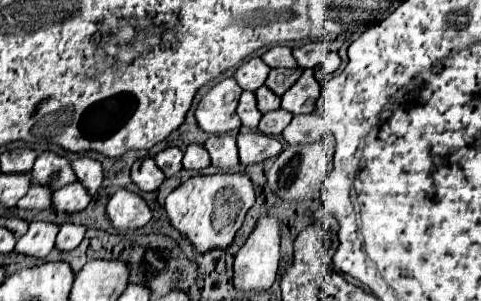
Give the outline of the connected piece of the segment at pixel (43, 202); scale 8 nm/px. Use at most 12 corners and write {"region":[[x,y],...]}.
{"region":[[31,185],[17,207],[47,209],[53,191]]}

